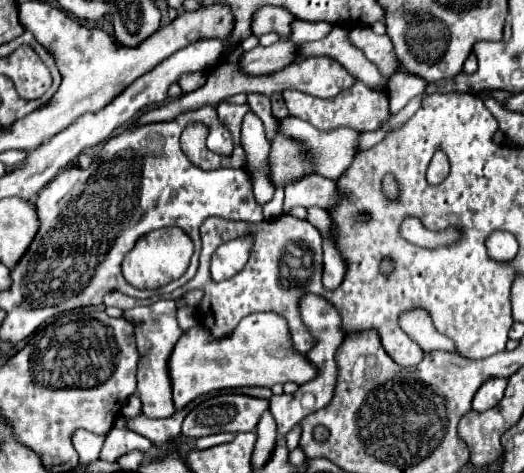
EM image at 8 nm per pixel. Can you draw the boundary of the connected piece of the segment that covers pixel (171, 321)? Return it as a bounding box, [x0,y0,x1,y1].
[125,300,183,418]

